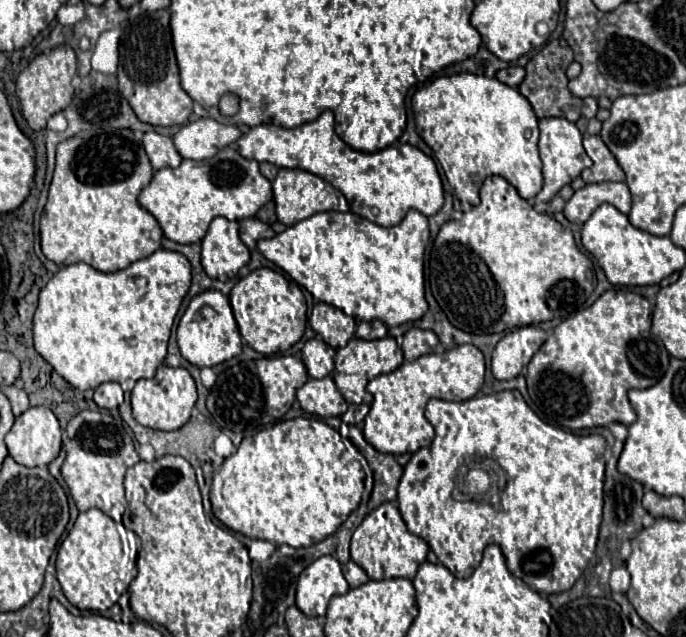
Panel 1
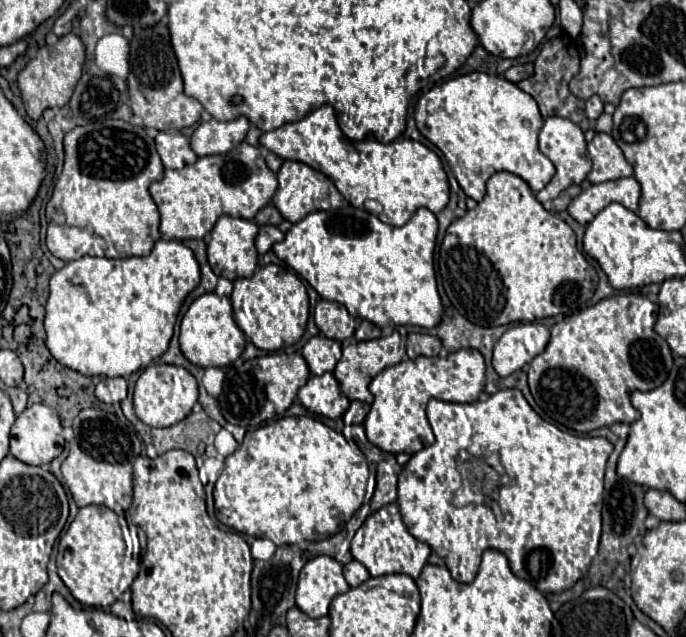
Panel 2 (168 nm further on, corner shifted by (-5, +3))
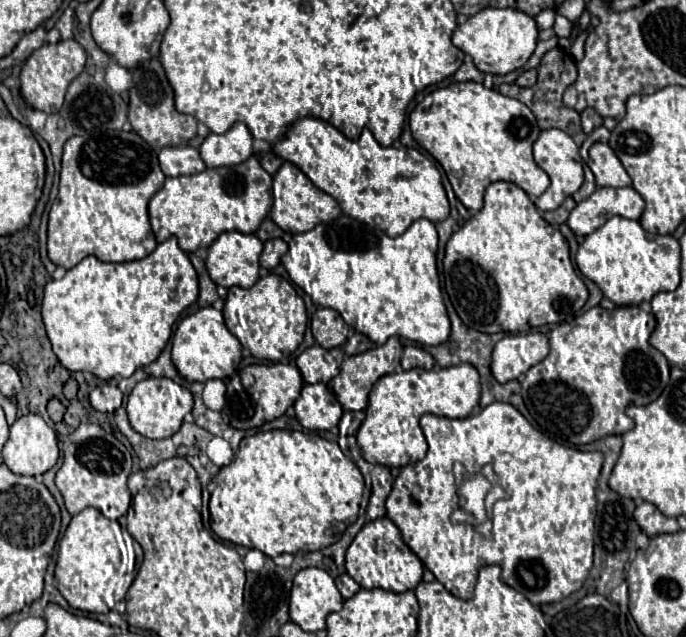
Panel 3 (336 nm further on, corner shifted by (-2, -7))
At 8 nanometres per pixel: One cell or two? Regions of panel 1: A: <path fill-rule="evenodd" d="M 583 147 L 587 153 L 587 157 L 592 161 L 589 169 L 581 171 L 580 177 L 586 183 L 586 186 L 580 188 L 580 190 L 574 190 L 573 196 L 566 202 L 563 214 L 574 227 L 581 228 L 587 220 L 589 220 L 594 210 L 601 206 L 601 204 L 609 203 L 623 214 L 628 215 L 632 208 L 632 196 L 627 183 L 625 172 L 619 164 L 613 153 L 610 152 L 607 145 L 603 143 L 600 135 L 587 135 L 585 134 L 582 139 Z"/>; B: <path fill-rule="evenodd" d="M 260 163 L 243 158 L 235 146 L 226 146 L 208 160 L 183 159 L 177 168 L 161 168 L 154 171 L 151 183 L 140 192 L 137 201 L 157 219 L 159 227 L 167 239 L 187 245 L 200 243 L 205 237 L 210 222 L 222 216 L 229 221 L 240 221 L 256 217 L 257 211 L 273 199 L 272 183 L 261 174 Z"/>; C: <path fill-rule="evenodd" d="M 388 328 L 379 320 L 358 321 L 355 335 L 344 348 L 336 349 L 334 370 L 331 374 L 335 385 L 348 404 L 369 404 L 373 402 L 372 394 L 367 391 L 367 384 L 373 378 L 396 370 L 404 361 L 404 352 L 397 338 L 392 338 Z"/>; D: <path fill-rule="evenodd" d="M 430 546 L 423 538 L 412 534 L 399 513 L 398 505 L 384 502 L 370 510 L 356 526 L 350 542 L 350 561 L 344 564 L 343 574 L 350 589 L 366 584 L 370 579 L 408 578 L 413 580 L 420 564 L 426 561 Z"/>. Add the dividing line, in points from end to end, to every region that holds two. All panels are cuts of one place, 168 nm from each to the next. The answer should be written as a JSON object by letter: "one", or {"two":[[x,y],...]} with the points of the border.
{"A":{"two":[[623,182],[605,180],[586,184]]},"B":"one","C":{"two":[[389,332],[386,336],[376,339],[364,339],[355,335]]},"D":{"two":[[350,560],[352,559],[370,578]]}}

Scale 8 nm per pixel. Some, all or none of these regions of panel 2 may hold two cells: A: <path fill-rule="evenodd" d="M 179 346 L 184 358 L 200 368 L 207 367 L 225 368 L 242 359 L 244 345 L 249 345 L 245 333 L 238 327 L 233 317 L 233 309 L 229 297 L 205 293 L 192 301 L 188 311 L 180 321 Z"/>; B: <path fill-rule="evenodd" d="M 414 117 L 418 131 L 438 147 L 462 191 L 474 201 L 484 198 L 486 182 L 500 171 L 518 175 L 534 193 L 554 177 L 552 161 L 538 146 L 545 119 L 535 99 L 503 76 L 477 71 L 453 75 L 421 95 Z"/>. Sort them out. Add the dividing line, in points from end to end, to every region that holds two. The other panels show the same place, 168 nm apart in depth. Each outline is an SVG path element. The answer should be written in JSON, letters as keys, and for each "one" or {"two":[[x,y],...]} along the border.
{"A":"one","B":"one"}

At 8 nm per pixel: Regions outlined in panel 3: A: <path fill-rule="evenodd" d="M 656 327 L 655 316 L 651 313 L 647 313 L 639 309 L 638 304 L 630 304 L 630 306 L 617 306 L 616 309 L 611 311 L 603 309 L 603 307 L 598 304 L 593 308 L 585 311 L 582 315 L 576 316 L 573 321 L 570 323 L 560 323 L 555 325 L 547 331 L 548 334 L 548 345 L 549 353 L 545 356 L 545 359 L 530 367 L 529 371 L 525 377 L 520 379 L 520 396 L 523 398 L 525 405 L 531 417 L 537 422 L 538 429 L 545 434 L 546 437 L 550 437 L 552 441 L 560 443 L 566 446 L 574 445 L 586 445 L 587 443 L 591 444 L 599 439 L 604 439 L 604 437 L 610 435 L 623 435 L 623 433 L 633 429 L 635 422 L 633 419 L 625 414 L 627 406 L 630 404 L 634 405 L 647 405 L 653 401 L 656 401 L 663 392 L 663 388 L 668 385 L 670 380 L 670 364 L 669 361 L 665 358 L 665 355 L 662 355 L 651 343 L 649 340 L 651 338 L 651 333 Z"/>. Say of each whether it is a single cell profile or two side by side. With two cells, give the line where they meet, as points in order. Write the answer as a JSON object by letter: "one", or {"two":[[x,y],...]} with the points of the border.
{"A":"one"}

